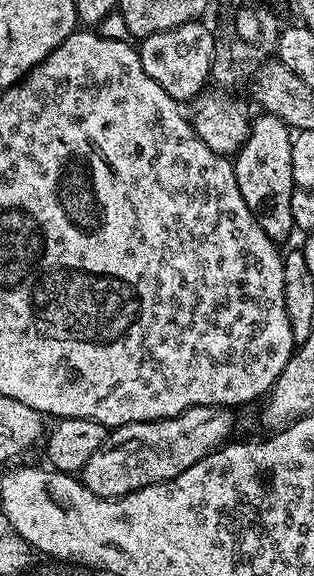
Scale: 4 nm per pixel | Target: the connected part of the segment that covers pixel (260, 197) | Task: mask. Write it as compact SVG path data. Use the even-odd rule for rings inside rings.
M260 113L260 116L251 120L248 128L246 141L234 156L234 166L236 169L236 180L238 189L242 193L242 201L250 209L250 213L262 225L262 230L271 239L283 241L288 234L293 234L292 218L290 217L290 197L294 190L292 182L292 141L294 135L287 123L279 119L276 115Z

